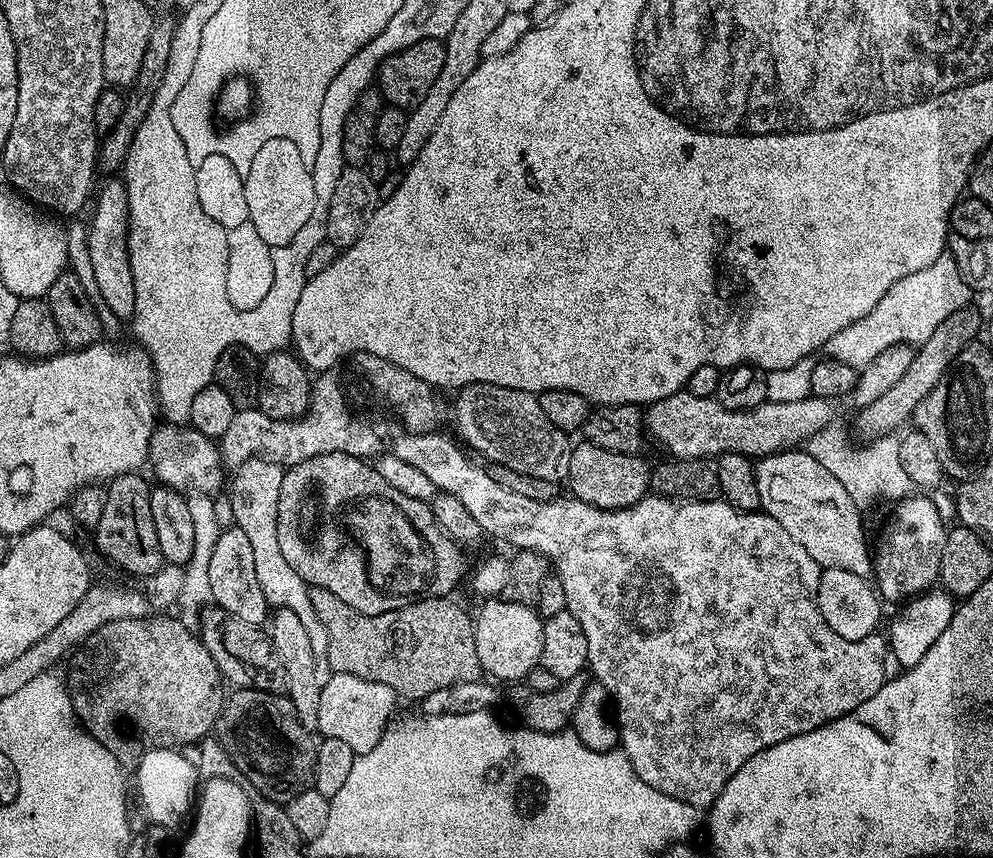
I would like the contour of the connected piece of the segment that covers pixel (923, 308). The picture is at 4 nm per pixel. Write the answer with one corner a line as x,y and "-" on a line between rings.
945,254
938,258
938,262
933,262
931,266
926,266
926,270
917,270
914,274
906,274
902,282
894,282
886,294
882,294
882,299
878,306
864,318
858,318
850,326
834,338
826,346
826,352
831,359
838,362
846,362
846,366
857,370
865,368
882,350
886,350
895,344
911,344
919,346
950,318
958,310
969,307
973,303
974,293
962,274
958,270
958,264
954,262
951,254

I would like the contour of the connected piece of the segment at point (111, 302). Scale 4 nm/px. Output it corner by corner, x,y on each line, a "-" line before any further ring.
108,178
104,185
94,192
92,221
87,221
90,263
94,265
94,282
98,282
98,291
102,294
106,306
122,322
131,321
134,314
134,273
130,271
128,253
128,195
123,179

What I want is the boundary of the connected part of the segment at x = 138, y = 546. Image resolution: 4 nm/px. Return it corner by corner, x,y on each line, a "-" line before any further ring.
136,472
115,476
106,488
108,497
102,518
94,530
96,548
112,564
139,578
153,576
165,567
162,550
158,550
158,530
154,530
154,514
150,514
150,484

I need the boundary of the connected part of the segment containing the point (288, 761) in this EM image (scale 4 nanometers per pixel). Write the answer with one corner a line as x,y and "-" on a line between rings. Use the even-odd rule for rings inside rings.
249,687
236,688
233,693
225,699
214,729
223,755
232,759
233,766
257,788
259,795
287,805
312,783
317,741
302,726
287,695

